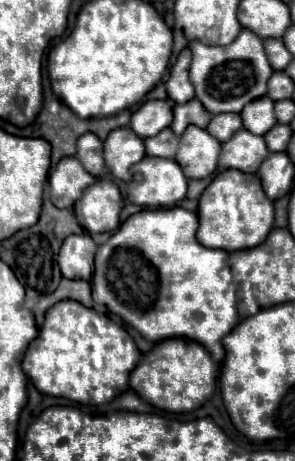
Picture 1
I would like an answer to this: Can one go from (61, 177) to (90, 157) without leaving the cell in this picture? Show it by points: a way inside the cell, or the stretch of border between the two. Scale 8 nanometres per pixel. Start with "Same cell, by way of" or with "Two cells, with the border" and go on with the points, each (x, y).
Two cells, with the border (75, 156), (84, 165), (84, 170), (88, 172), (89, 175), (98, 178)

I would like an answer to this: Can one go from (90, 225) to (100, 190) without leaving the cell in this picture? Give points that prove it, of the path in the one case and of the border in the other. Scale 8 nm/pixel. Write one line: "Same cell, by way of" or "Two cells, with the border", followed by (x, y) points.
Same cell, by way of (106, 219)

